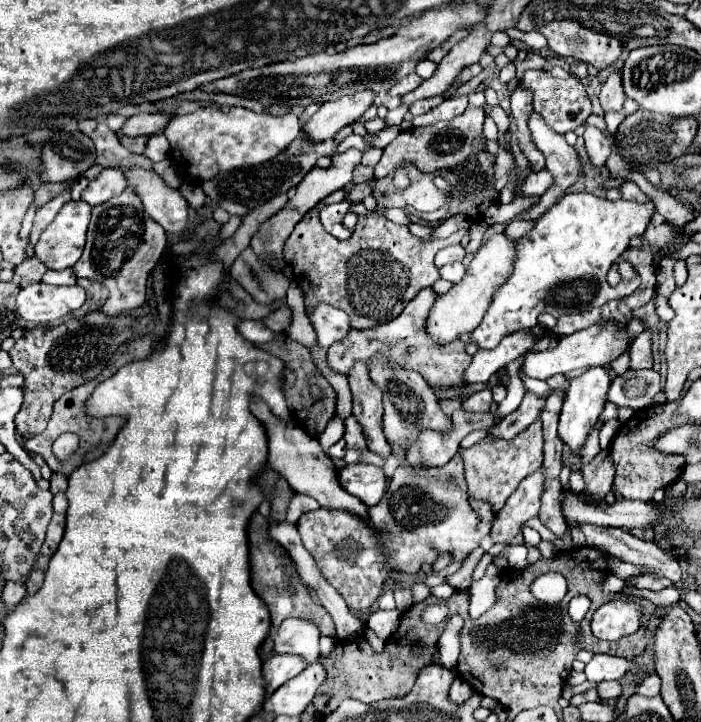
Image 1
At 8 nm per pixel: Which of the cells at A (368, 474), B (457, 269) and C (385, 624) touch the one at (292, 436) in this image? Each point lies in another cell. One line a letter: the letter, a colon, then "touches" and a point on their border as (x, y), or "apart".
A: touches (348, 492)
B: apart
C: apart

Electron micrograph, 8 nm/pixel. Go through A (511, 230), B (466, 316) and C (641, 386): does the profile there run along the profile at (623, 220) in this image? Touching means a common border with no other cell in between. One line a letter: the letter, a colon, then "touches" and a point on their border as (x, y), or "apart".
A: touches (527, 231)
B: touches (496, 287)
C: apart

